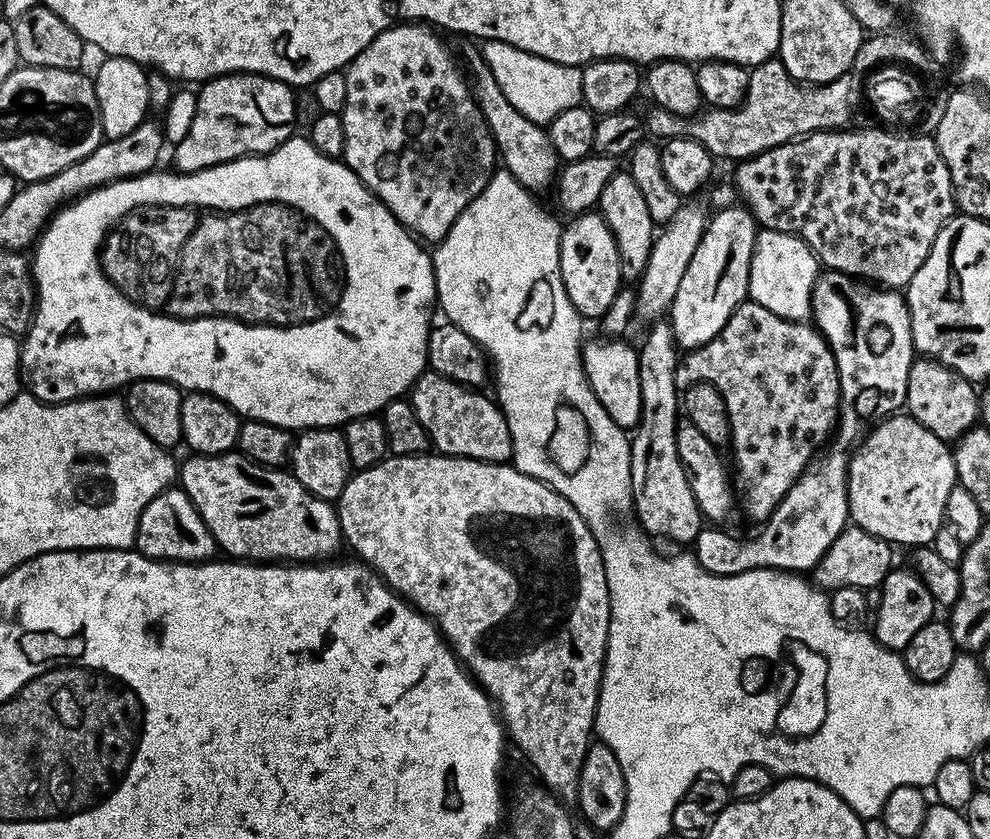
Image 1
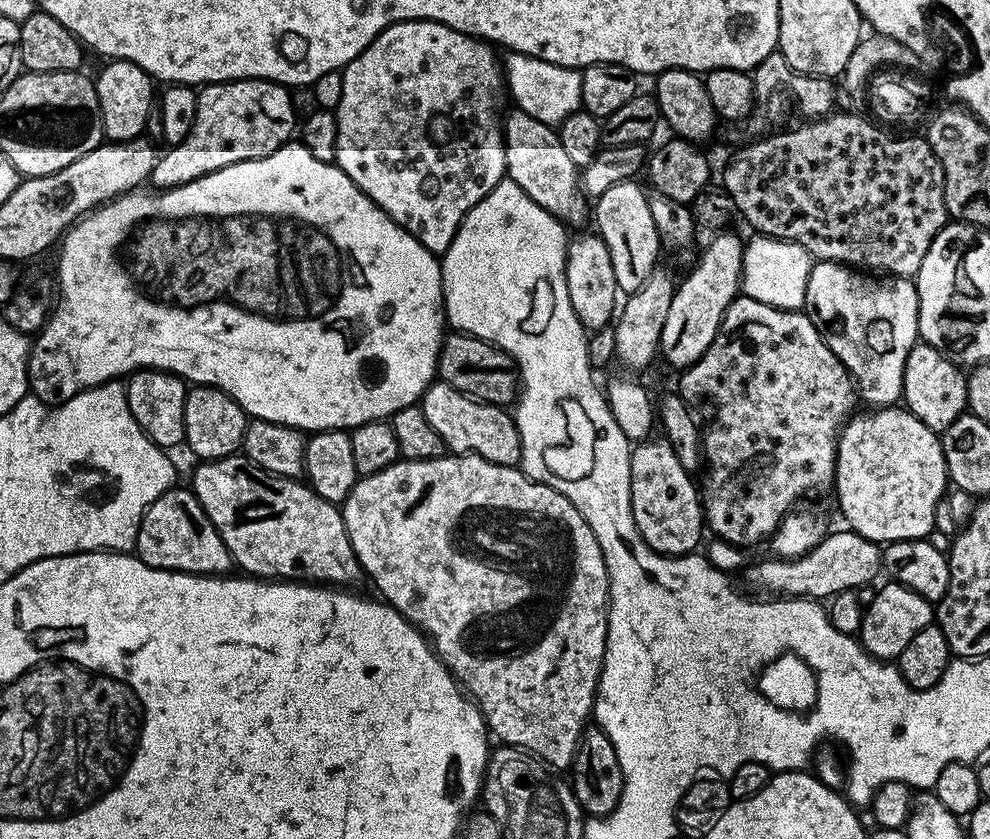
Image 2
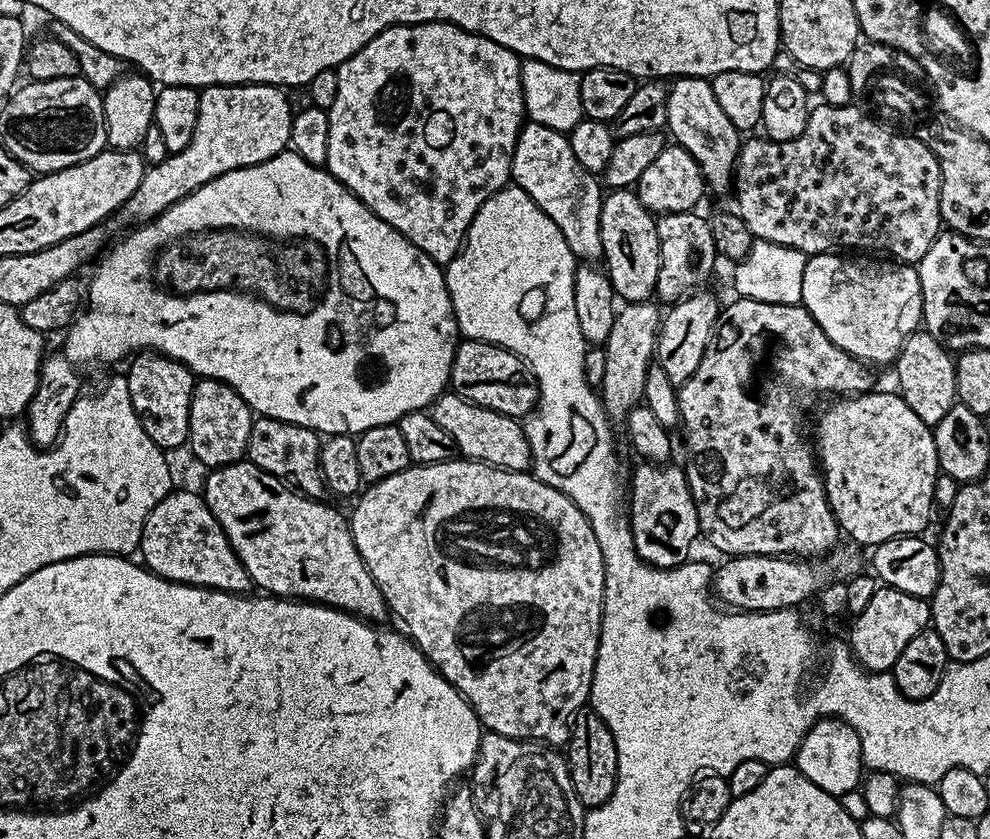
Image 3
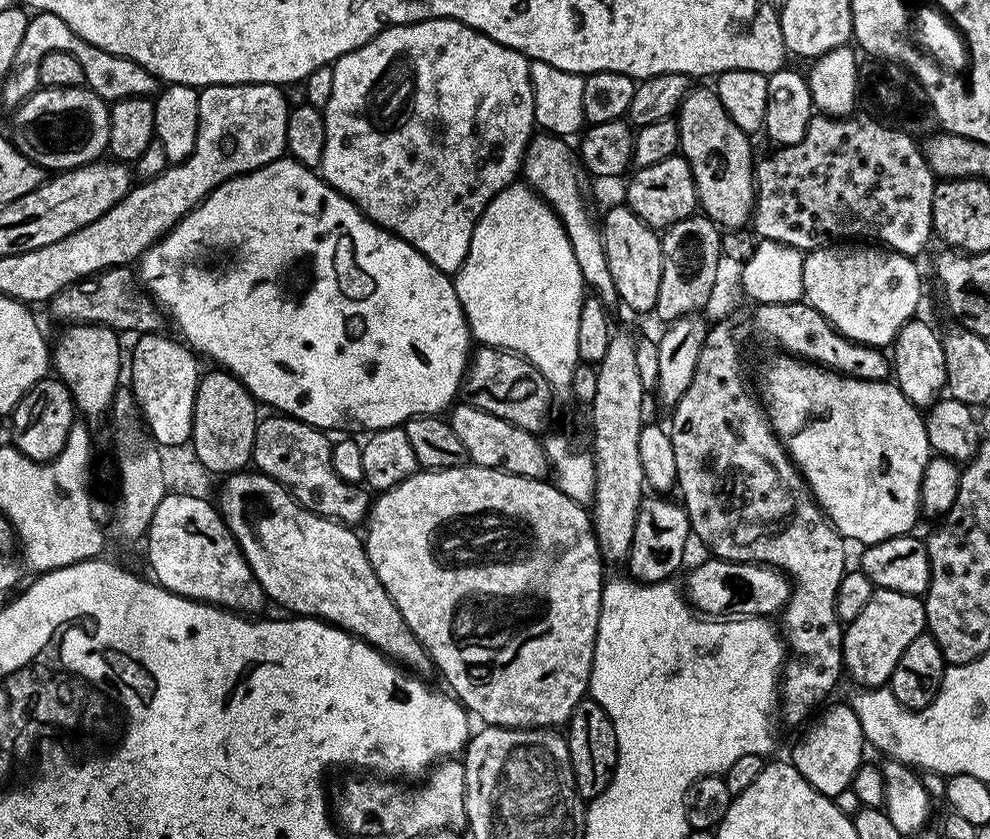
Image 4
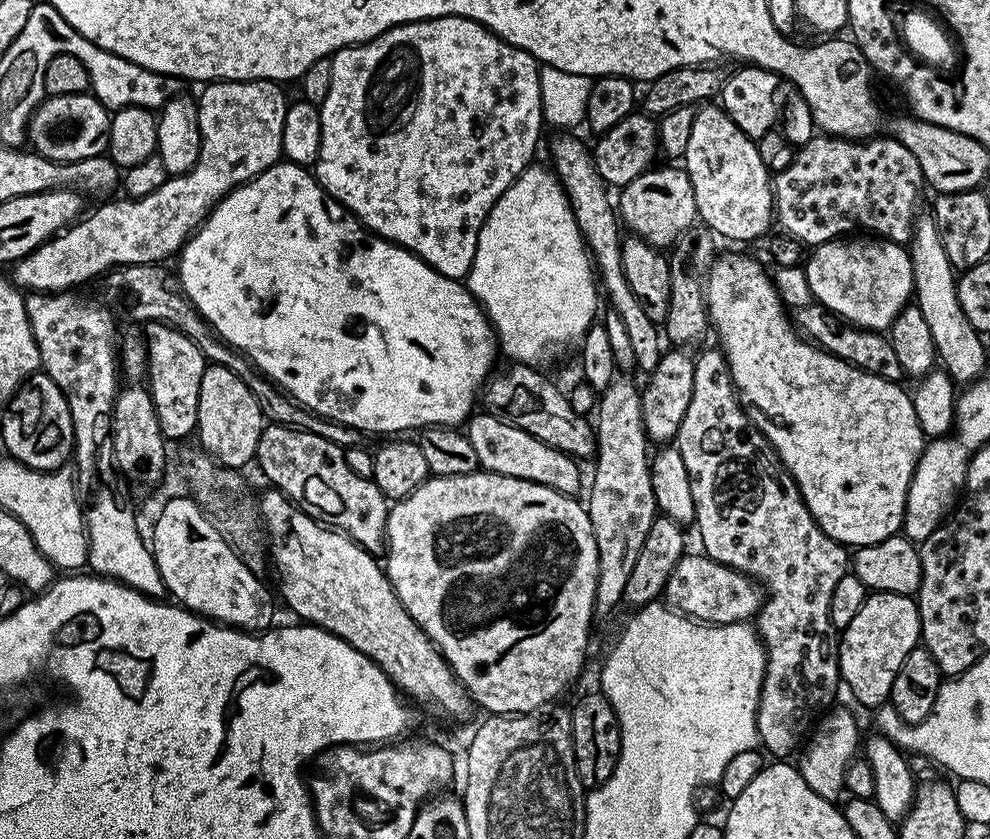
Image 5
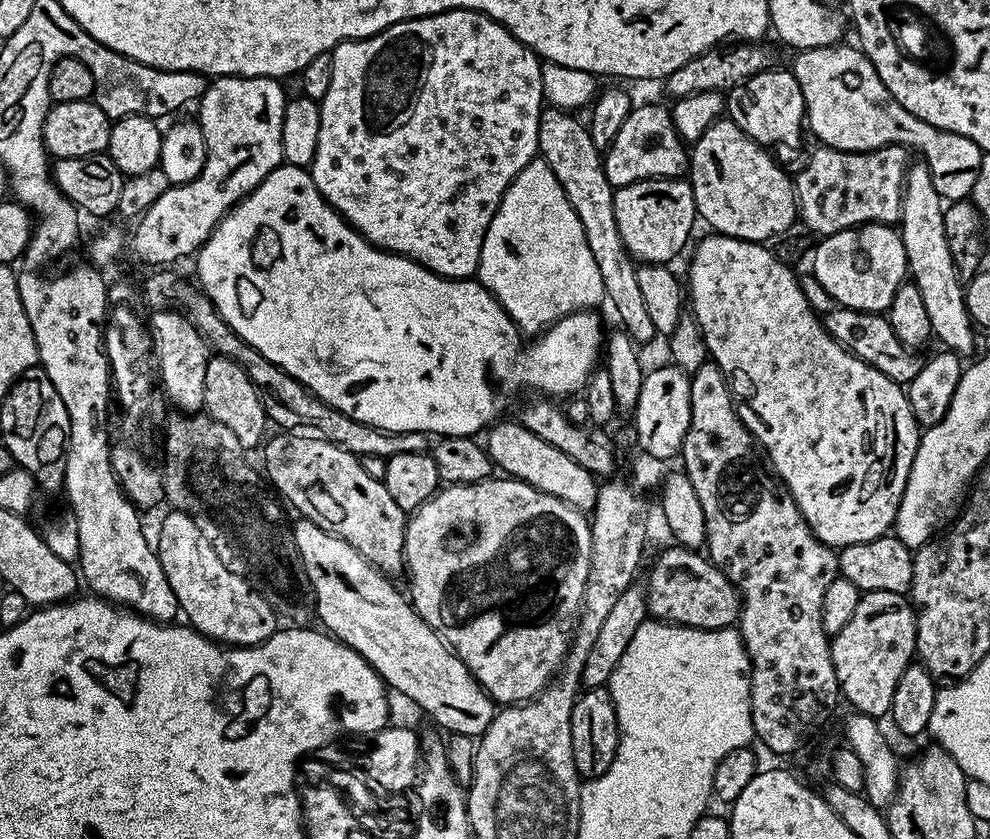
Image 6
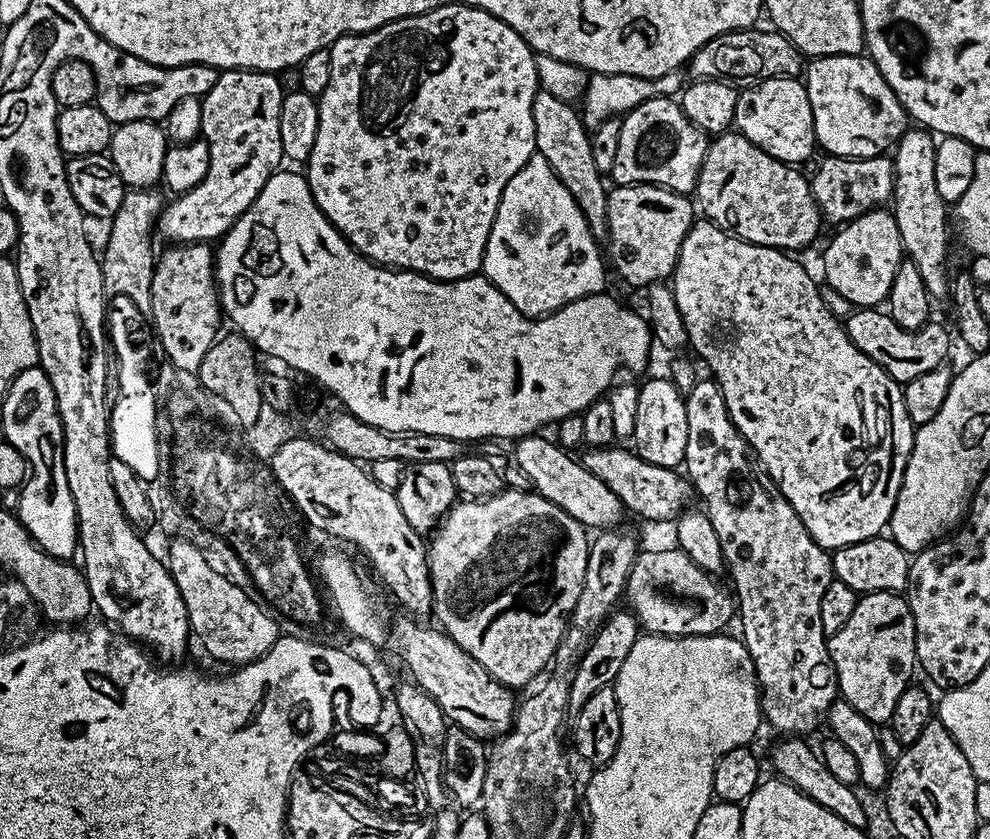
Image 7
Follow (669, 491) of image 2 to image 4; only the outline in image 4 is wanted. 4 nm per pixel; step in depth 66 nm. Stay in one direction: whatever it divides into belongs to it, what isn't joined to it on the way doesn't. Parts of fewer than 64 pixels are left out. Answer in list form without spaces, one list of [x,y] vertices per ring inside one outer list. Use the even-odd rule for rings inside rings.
[[[652,494],[640,503],[638,522],[634,528],[634,542],[628,551],[626,567],[631,579],[641,584],[662,584],[673,579],[672,575],[684,564],[684,551],[688,536],[693,535],[692,524],[683,503],[664,494]]]

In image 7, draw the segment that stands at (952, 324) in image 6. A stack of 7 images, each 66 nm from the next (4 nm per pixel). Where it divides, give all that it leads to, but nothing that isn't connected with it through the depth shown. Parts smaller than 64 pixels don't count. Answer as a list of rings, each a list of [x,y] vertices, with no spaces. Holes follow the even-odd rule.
[[[920,126],[909,127],[907,132],[901,134],[900,139],[894,145],[892,156],[892,169],[894,170],[894,186],[892,187],[892,199],[890,211],[898,222],[898,234],[902,238],[904,256],[918,266],[922,274],[922,282],[926,284],[928,295],[933,298],[947,297],[950,292],[950,271],[944,259],[948,256],[948,220],[950,224],[950,208],[938,194],[938,182],[934,178],[934,158],[936,157],[937,141],[933,133]]]

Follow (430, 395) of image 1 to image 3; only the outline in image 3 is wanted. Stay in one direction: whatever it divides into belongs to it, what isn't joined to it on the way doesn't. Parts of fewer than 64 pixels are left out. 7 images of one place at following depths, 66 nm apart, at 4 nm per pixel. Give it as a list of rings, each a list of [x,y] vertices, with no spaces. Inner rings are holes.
[[[445,394],[431,405],[430,415],[450,438],[454,438],[457,453],[481,464],[493,464],[507,472],[528,472],[532,463],[532,451],[524,433],[524,424],[517,417],[498,414],[489,408],[480,408],[455,394]]]

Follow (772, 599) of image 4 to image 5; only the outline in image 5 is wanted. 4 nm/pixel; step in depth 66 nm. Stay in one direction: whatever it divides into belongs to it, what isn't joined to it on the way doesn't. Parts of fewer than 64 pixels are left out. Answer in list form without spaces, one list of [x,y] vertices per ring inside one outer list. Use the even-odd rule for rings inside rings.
[[[685,554],[680,557],[674,570],[670,570],[662,596],[667,607],[702,624],[743,624],[751,621],[759,612],[762,588],[752,577],[714,562],[709,556]]]

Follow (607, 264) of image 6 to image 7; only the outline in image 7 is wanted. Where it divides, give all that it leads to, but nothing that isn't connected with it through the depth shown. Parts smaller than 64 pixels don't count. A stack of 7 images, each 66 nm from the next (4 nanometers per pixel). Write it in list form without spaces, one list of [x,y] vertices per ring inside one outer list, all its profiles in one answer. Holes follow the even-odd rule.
[[[537,89],[534,105],[531,106],[531,114],[534,119],[534,142],[536,152],[558,174],[558,178],[570,190],[574,202],[582,210],[586,222],[590,226],[593,236],[597,238],[607,237],[608,234],[608,193],[604,188],[605,177],[594,166],[594,150],[592,138],[586,127],[581,113],[574,106],[562,99],[556,98],[550,92]]]

